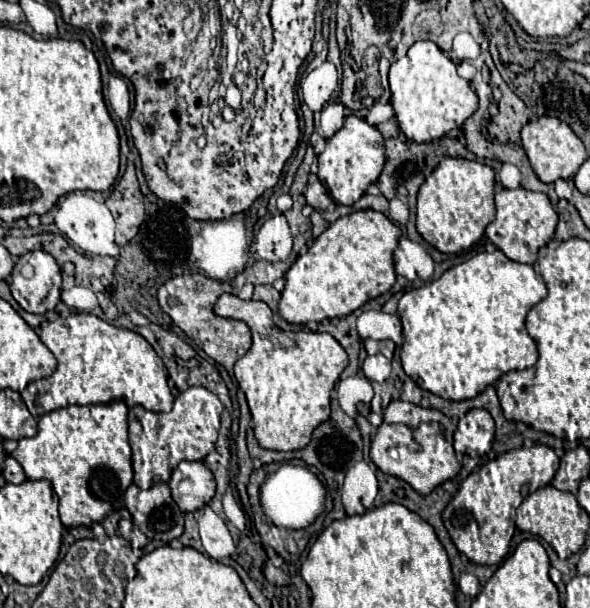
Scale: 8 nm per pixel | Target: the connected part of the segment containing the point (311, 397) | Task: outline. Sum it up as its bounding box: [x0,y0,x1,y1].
[214,294,348,450]

